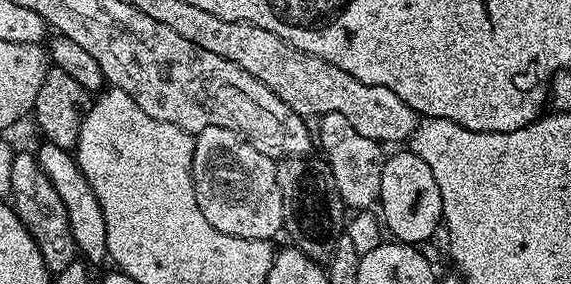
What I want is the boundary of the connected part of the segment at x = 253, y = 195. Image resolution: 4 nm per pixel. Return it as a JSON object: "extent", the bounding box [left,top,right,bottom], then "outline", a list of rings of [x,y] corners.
{"extent":[192,127,283,241],"outline":[[[208,127],[194,137],[192,179],[196,191],[196,203],[204,211],[204,219],[240,239],[270,241],[283,232],[282,196],[278,182],[278,166],[275,158],[264,155],[252,147],[239,133],[224,127]]]}

